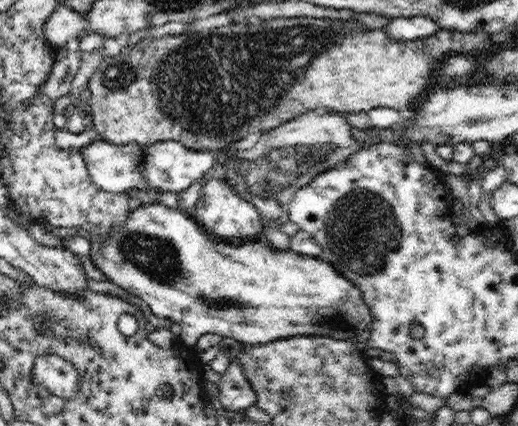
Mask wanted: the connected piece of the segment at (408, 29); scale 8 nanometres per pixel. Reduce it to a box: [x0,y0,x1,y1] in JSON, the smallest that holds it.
[383,16,440,41]

